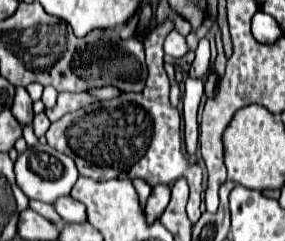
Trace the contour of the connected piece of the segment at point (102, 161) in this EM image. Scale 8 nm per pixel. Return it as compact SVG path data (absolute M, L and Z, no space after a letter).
M166 19L162 25L154 25L150 29L144 31L142 41L144 41L144 51L146 51L146 65L148 65L148 79L146 79L146 87L140 93L120 93L116 99L110 101L98 101L92 103L88 107L82 107L78 111L72 111L68 115L64 115L62 119L54 121L46 133L48 145L58 149L60 153L68 155L74 159L78 173L96 181L102 179L134 179L134 177L142 177L146 179L152 187L156 183L172 183L178 177L186 177L190 183L190 199L188 199L188 219L192 223L196 223L196 219L201 216L200 204L202 193L202 169L200 165L190 165L188 159L182 153L182 143L180 143L180 115L178 109L174 109L170 105L170 97L168 97L168 77L164 71L164 51L162 51L162 43L164 37L174 29L172 19Z

